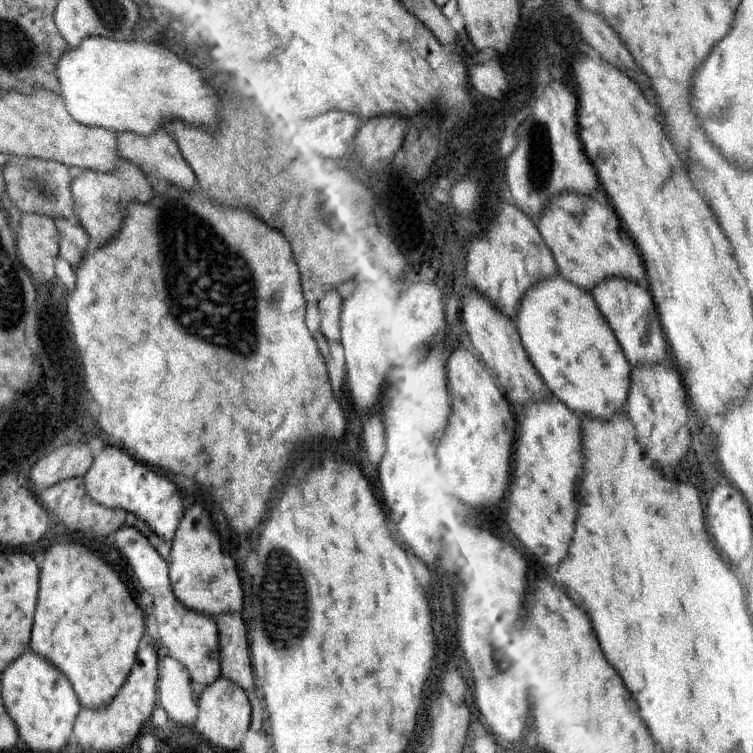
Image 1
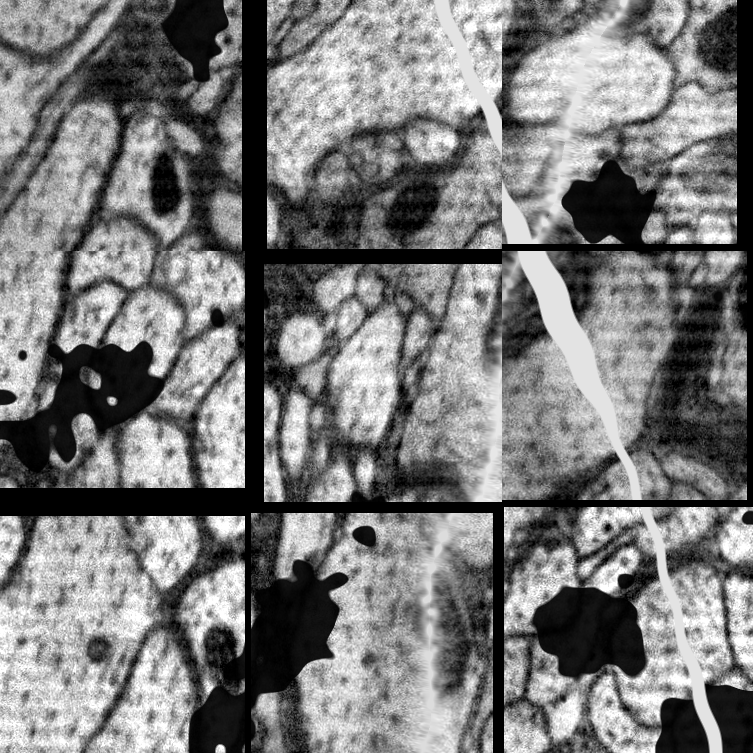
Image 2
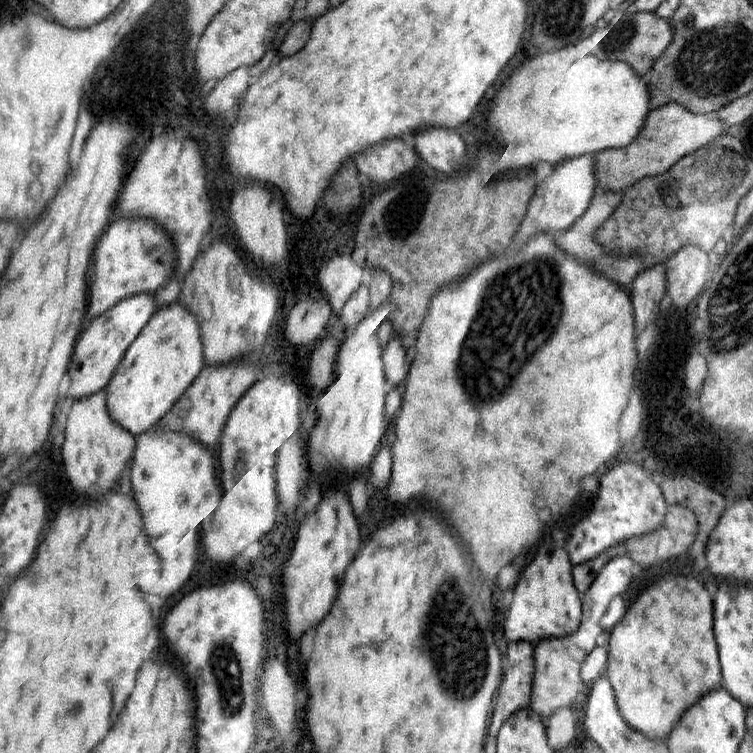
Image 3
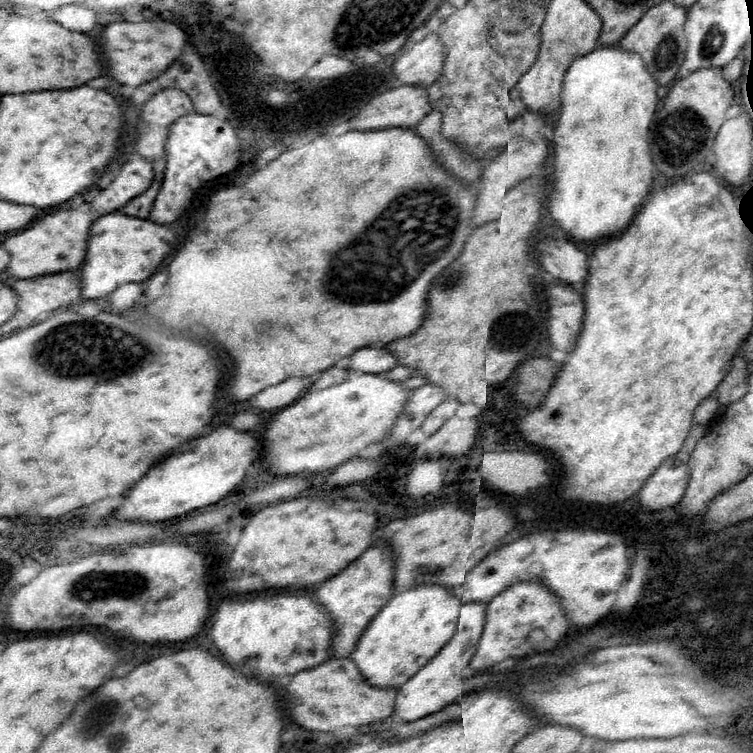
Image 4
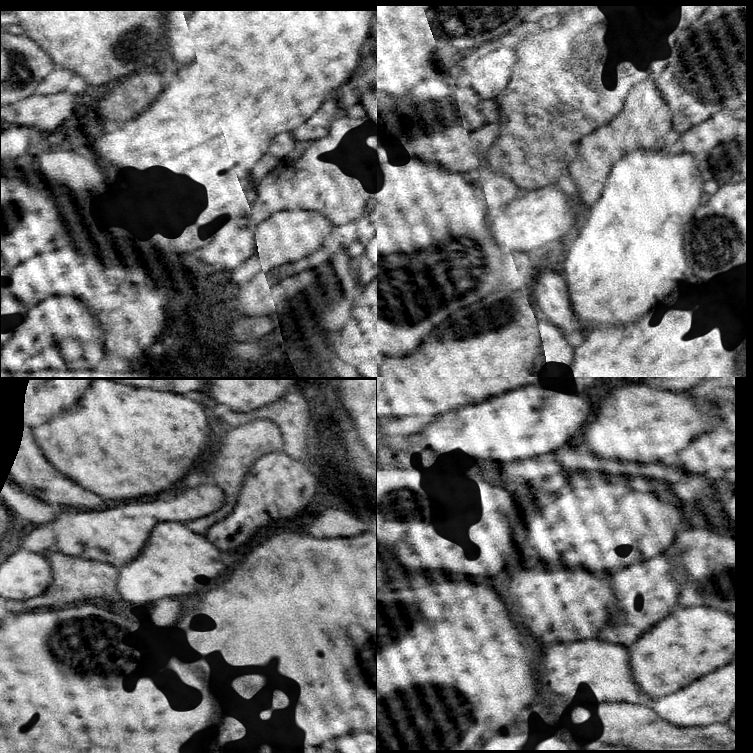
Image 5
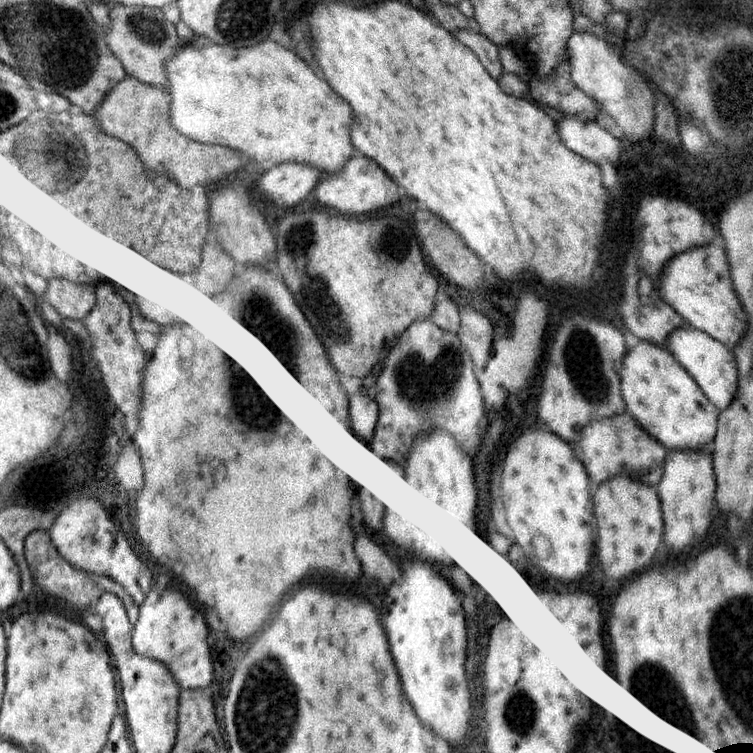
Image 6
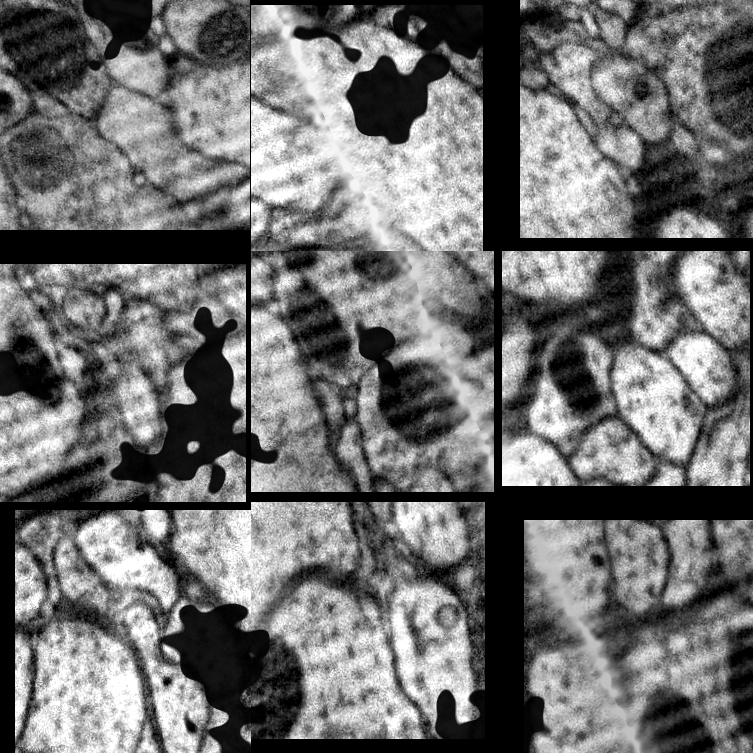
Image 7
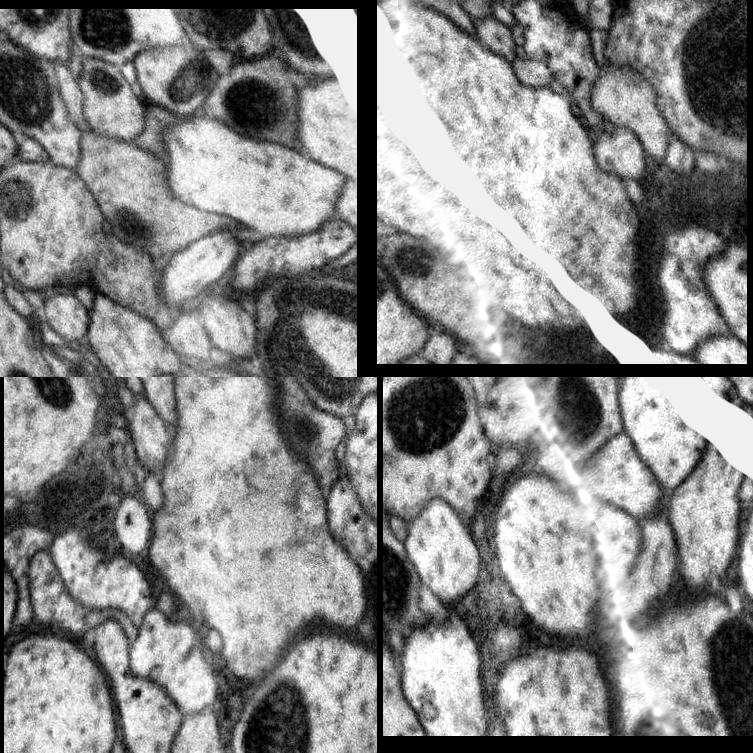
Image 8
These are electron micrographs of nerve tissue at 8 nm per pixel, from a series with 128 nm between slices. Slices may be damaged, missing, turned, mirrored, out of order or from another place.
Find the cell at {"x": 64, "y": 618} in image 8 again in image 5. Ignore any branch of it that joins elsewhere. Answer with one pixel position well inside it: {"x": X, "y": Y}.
{"x": 244, "y": 444}

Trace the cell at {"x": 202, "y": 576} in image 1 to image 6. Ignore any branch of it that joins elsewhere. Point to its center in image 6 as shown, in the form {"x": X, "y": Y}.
{"x": 169, "y": 630}

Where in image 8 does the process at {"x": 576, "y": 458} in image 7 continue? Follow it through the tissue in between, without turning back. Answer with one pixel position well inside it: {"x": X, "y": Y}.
{"x": 617, "y": 473}

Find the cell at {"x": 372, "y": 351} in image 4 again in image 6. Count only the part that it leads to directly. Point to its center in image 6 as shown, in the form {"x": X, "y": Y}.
{"x": 364, "y": 411}

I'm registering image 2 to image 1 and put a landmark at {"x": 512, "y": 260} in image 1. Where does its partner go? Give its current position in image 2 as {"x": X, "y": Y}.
{"x": 209, "y": 253}

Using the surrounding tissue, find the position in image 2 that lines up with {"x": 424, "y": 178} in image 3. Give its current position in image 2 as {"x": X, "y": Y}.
{"x": 421, "y": 183}

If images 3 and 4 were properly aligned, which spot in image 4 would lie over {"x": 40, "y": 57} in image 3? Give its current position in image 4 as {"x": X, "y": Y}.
{"x": 745, "y": 646}

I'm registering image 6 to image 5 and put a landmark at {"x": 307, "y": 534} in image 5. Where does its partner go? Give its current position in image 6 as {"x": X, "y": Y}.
{"x": 135, "y": 490}

